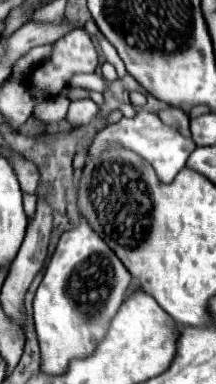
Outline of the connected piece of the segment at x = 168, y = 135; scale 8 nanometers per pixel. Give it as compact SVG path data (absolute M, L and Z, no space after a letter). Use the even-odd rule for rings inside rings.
M140 110L134 118L122 118L116 124L106 126L92 142L90 154L100 154L102 150L106 150L106 146L110 142L120 142L124 148L140 154L146 162L150 162L154 166L154 170L158 172L158 178L162 182L172 182L174 176L186 166L190 152L196 148L192 138L184 138L182 134L178 134L178 130L174 130L172 126L166 126L156 114L146 112L146 110Z

